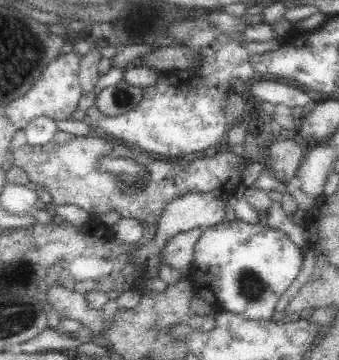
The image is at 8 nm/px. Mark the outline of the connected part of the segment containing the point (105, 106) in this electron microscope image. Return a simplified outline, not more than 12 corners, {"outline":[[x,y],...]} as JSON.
{"outline":[[121,79],[95,97],[102,117],[128,113],[142,88]]}

